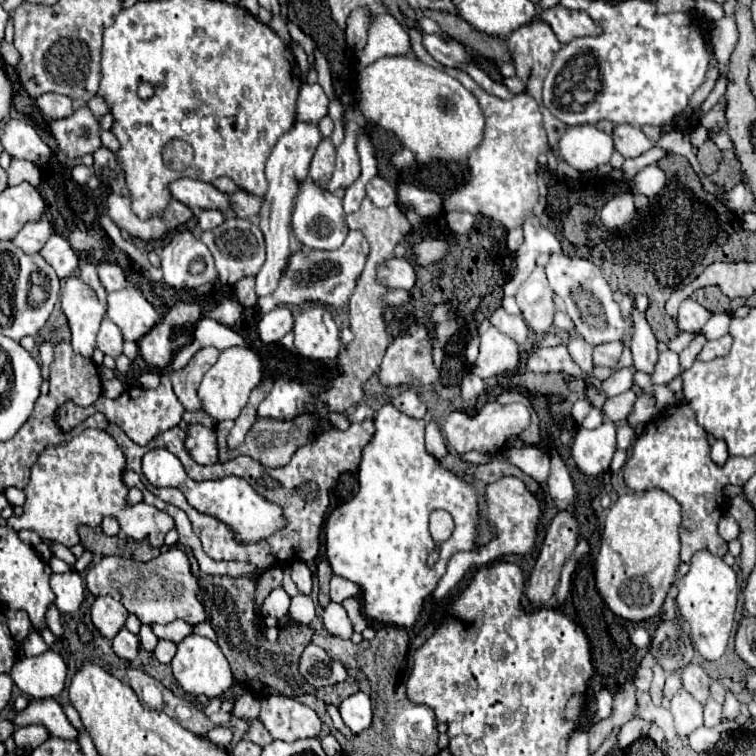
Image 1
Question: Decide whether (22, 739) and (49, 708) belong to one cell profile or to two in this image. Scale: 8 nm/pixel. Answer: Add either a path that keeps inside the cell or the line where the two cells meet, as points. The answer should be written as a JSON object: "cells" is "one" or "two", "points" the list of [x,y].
{"cells":"two","points":[[16,728],[24,727],[27,725],[42,725],[48,731],[49,738]]}

